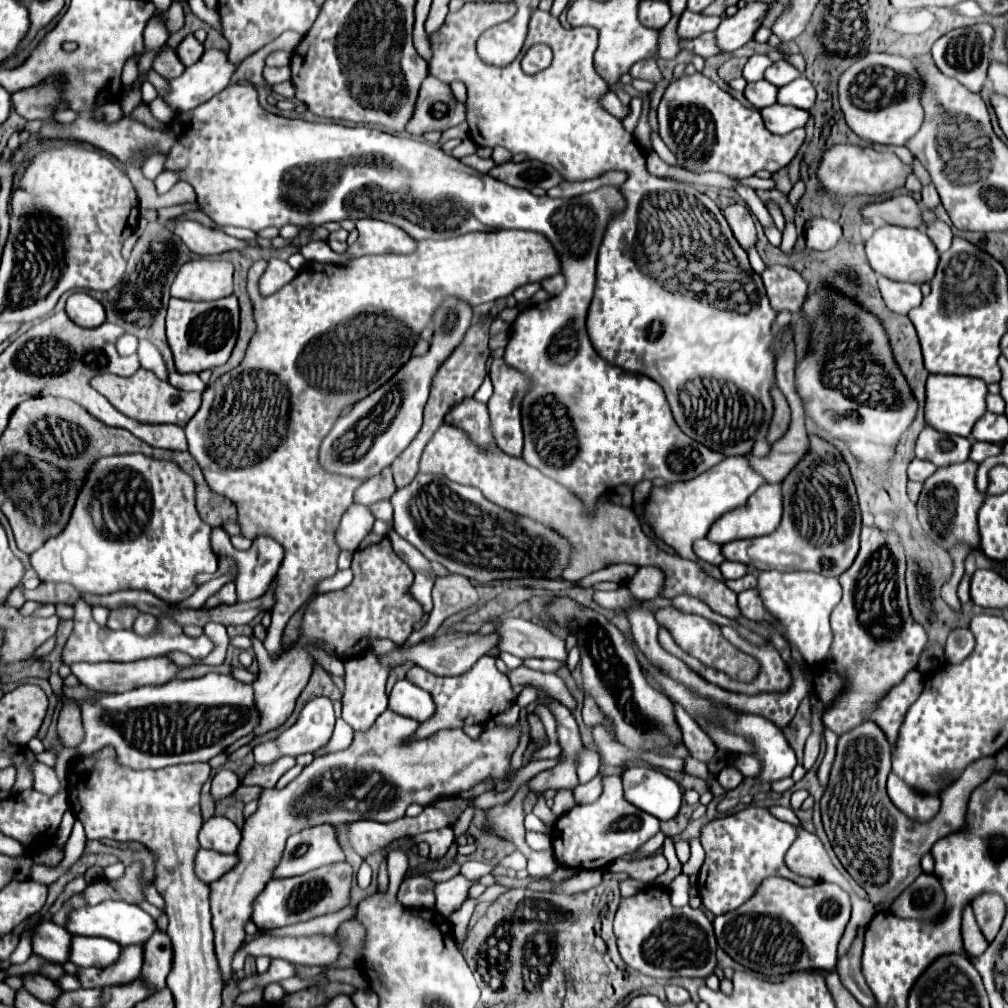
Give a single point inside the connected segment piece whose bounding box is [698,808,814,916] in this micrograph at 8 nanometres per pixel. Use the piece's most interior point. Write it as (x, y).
(742, 849)

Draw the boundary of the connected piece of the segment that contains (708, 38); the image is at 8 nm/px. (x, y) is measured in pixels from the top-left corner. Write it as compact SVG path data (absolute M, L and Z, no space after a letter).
M706 32L706 34L702 34L702 36L698 36L698 38L692 38L692 40L680 38L678 44L680 44L682 50L690 50L690 52L700 54L700 56L704 56L704 58L714 56L714 54L720 52L720 50L716 48L716 42L714 42L714 32Z

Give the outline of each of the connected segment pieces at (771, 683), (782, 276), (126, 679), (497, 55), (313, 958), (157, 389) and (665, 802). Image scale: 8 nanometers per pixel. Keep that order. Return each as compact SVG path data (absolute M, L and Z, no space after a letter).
M722 626L722 636L724 636L730 644L734 644L738 650L742 650L742 652L746 652L746 654L750 654L752 658L756 658L756 660L758 660L758 664L760 664L760 672L758 672L758 676L756 676L752 682L738 682L738 680L730 678L728 674L724 674L724 672L716 670L716 668L710 668L710 666L702 664L698 658L694 658L694 656L690 656L688 652L684 652L684 650L676 644L676 640L672 638L672 634L670 634L666 628L660 628L660 632L658 632L658 640L660 640L660 644L662 644L668 652L672 652L674 656L680 656L680 660L684 660L688 666L696 668L696 672L700 672L700 676L704 676L708 682L712 682L712 684L716 684L716 686L728 688L728 690L732 690L732 692L744 692L744 694L756 694L756 692L778 692L778 690L788 688L788 684L790 684L790 676L788 676L786 664L784 664L784 660L780 658L780 654L776 652L776 648L774 648L772 644L768 644L768 646L764 646L764 648L752 646L752 644L748 644L748 642L740 640L740 636L736 636L736 630L734 630L734 628L730 628L730 626Z
M772 264L764 268L762 280L772 308L776 308L778 312L790 310L792 314L798 314L800 304L804 302L804 296L808 292L808 284L796 270L782 264Z
M156 656L156 658L144 658L134 662L74 662L70 664L72 674L90 690L96 692L126 692L138 686L146 684L168 684L170 680L178 678L180 666L174 664L168 656Z
M514 18L486 30L478 40L478 56L492 66L508 66L522 50L528 24Z
M258 936L242 944L232 960L233 972L244 968L246 956L272 956L282 958L300 966L328 966L336 962L340 954L338 942L334 936L310 936L310 938L274 938Z
M140 368L134 376L122 378L116 374L100 374L92 378L90 382L100 394L104 394L122 414L126 414L132 420L138 420L142 424L178 424L186 426L188 420L196 414L196 410L202 404L200 392L184 392L176 390L172 384L160 384L152 372Z
M632 766L624 772L624 796L658 820L672 820L682 806L682 788L676 780L650 766Z

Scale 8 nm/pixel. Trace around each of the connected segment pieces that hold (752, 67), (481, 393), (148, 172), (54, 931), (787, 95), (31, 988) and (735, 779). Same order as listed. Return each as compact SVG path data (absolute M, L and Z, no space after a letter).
M754 54L748 58L746 66L744 66L744 78L746 82L758 82L764 80L764 72L766 68L772 66L772 60L766 54Z
M489 375L484 378L484 384L478 388L478 392L474 394L474 398L478 400L478 402L482 402L482 404L486 404L488 400L490 400L490 396L492 396L492 382L490 380Z
M152 154L152 156L148 156L148 160L142 166L142 174L146 178L154 180L164 170L164 164L166 164L166 156L164 154Z
M52 920L42 922L32 938L32 950L34 954L56 964L70 962L72 934L64 926L54 924Z
M800 76L792 84L786 84L784 88L780 88L778 104L810 110L814 102L816 102L816 88L806 76Z
M28 974L26 980L24 980L24 988L32 996L36 996L38 1000L42 1000L46 1004L54 1004L62 994L62 990L58 988L58 984L54 980L40 976L40 974Z
M726 766L722 768L722 772L718 774L718 782L724 790L734 790L740 782L744 780L744 776L734 768L734 766Z

